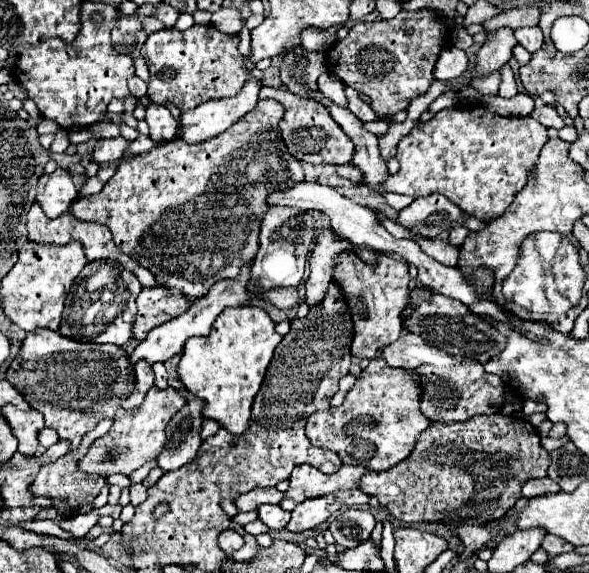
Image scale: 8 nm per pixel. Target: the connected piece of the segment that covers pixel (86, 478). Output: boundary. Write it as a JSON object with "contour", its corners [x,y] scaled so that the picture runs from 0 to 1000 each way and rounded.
{"contour":[[[173,731],[153,756],[146,756],[146,763],[139,766],[139,773],[132,777],[132,784],[119,787],[115,794],[102,798],[95,808],[88,812],[75,812],[61,832],[61,839],[51,846],[51,857],[58,864],[85,864],[88,867],[88,881],[109,895],[109,902],[126,902],[132,895],[149,895],[153,892],[153,878],[163,871],[163,864],[170,860],[170,853],[180,846],[180,836],[173,829],[153,829],[132,818],[132,805],[146,794],[146,787],[156,780],[156,773],[163,766],[170,766],[173,759],[183,756],[183,749],[190,745],[190,731]]]}

